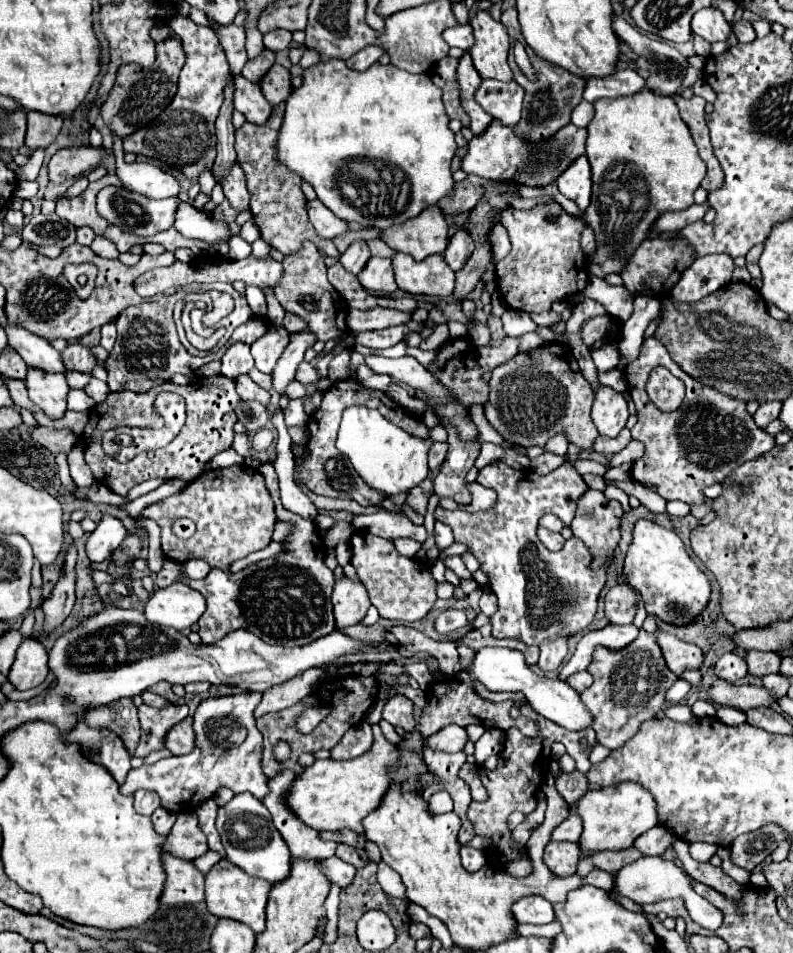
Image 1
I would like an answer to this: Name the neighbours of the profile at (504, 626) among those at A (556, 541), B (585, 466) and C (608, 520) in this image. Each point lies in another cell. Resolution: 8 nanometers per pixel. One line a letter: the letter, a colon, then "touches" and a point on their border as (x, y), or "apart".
A: touches (542, 542)
B: touches (576, 470)
C: touches (576, 507)

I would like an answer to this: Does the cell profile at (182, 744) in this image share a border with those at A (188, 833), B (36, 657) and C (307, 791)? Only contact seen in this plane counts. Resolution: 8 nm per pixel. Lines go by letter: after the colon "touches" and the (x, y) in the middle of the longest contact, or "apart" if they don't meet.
A: apart
B: apart
C: apart

